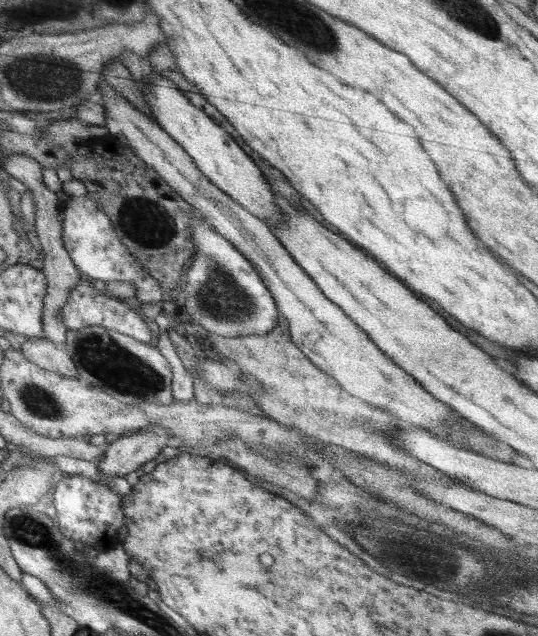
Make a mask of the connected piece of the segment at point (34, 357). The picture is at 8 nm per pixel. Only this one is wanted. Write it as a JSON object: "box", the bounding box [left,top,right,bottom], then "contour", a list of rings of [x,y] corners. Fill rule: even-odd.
{"box":[19,337,79,378],"contour":[[[27,337],[19,349],[24,356],[40,367],[69,376],[69,378],[79,377],[73,359],[65,352],[63,347],[49,342],[46,338]]]}

